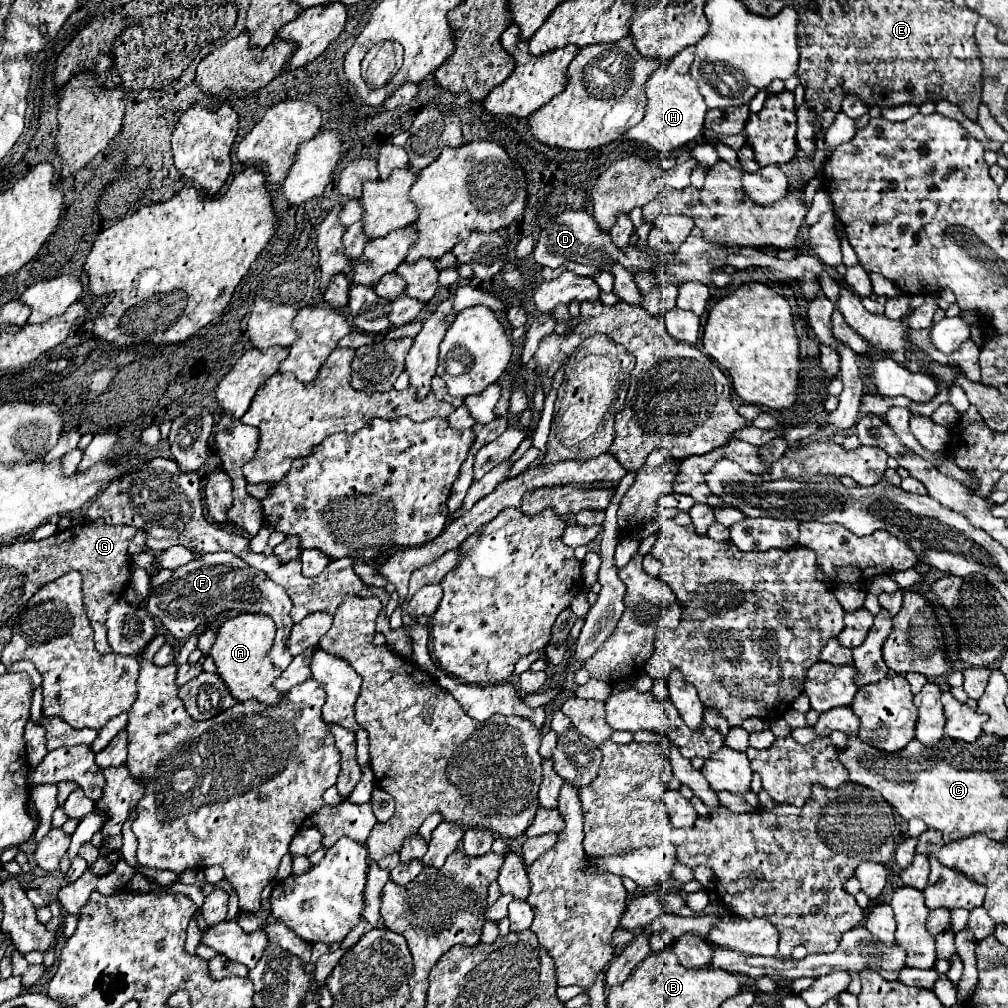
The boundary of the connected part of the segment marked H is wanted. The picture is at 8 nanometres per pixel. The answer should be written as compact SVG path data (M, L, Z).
M688 46L680 54L676 54L672 60L668 60L666 66L650 74L644 86L644 92L648 98L646 116L642 122L638 122L636 126L632 126L630 130L622 134L624 140L648 144L662 156L669 156L674 150L684 146L686 142L692 142L702 132L704 116L708 108L706 108L702 94L698 92L696 82L690 76L692 60L694 60L694 46Z

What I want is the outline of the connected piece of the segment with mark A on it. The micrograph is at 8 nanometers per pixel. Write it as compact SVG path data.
M238 614L228 618L216 632L216 640L210 648L210 656L218 668L220 678L228 686L234 700L244 702L256 698L264 704L276 704L284 694L272 688L272 682L282 672L270 662L268 646L272 646L272 638L276 634L276 626L268 616L260 614Z

